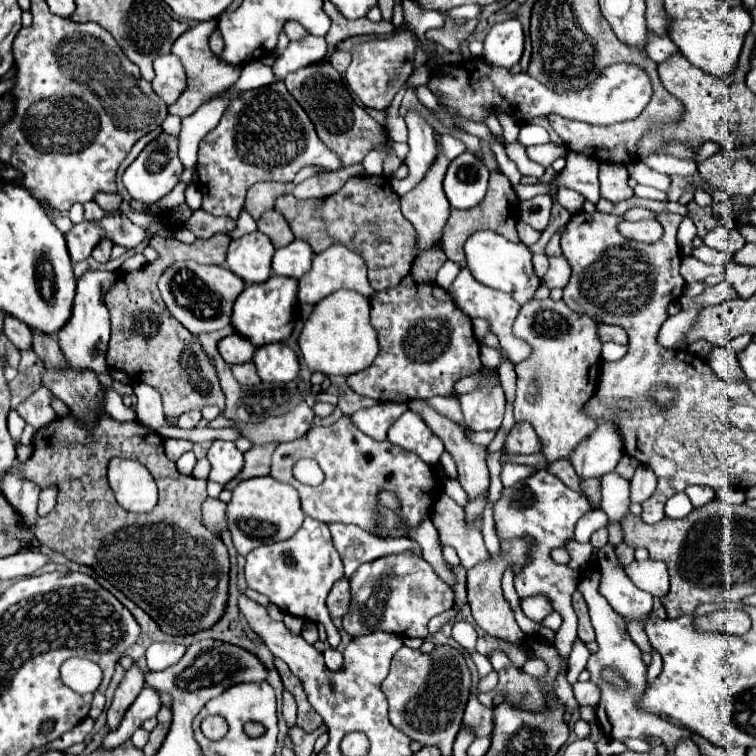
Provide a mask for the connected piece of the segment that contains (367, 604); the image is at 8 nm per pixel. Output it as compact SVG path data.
M407 551L365 563L355 571L349 583L351 609L343 617L343 627L353 637L375 631L387 631L403 637L425 637L429 619L453 607L451 587L443 579L437 579L437 573L427 561L417 559Z

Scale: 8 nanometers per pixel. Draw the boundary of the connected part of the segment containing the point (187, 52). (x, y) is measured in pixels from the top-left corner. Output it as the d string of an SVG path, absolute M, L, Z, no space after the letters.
M203 21L203 23L197 23L195 27L191 27L185 35L181 35L175 43L173 43L173 49L171 53L177 55L185 67L185 73L187 73L187 89L183 91L183 95L177 99L177 103L173 103L169 107L169 113L173 115L179 115L179 117L187 117L191 115L199 105L203 105L205 101L209 101L211 97L223 93L233 81L237 81L239 73L241 73L241 67L235 67L235 65L229 65L225 61L221 61L219 57L215 57L215 53L209 49L209 35L217 29L217 21Z

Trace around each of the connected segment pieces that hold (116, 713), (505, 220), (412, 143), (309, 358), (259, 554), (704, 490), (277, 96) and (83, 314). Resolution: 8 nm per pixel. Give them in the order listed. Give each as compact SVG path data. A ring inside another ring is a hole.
M133 665L131 669L127 669L123 681L119 683L119 687L115 691L113 703L107 709L107 727L109 727L109 731L113 731L121 725L121 719L125 717L125 711L137 699L141 689L143 689L143 673L139 671L137 665Z
M491 171L489 189L487 189L485 199L477 207L471 207L471 209L465 209L465 211L459 211L459 209L451 211L451 217L449 217L449 221L445 225L445 231L443 231L443 247L445 247L443 251L445 251L447 259L455 261L459 267L465 267L463 243L467 241L469 235L473 235L479 229L493 229L495 233L501 233L509 241L519 241L517 229L515 229L517 219L519 219L517 205L519 205L519 199L517 199L517 195L515 195L509 179L501 171Z
M413 109L405 113L405 123L409 127L409 153L403 163L409 167L409 177L403 181L395 179L395 193L399 197L403 197L423 179L437 155L433 127Z
M349 289L321 299L299 335L299 349L309 371L323 375L353 375L373 363L379 353L377 335L370 323L370 301Z
M307 517L301 529L291 539L257 547L245 559L247 559L245 581L249 589L255 589L267 595L269 601L275 603L285 613L291 613L291 615L297 615L315 623L323 623L327 629L329 645L333 649L339 645L341 635L331 623L329 611L325 607L325 599L333 583L343 579L345 575L343 575L341 557L337 555L337 549L333 547L331 533L325 523L319 523L317 519Z
M693 485L685 489L685 495L691 499L691 503L695 507L703 507L705 503L709 503L711 499L715 499L715 491L709 487L701 487L701 485Z
M273 83L271 87L247 91L231 101L231 105L225 109L225 115L221 117L219 125L205 135L205 139L199 143L199 155L197 155L197 173L199 183L197 187L203 193L203 205L211 215L225 215L237 219L239 211L243 209L247 189L257 181L293 181L293 177L299 173L305 165L321 165L327 171L343 169L341 159L321 143L321 139L315 133L315 127L307 113L301 109L301 105L291 97L291 93L285 89L283 83Z
M87 271L77 279L77 295L73 305L73 315L67 325L57 333L59 347L75 371L93 371L97 375L109 375L107 367L107 343L109 343L109 313L103 303L103 295L117 279L111 271Z

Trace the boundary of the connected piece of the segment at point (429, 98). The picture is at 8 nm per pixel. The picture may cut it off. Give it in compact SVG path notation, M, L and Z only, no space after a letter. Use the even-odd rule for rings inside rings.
M417 86L415 88L415 93L417 95L418 100L424 104L430 110L437 110L441 108L443 110L447 110L445 107L438 104L437 98L430 92L430 90L426 86Z

